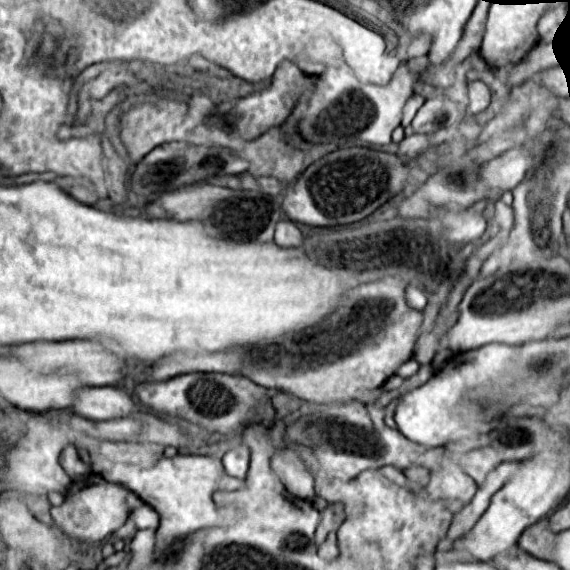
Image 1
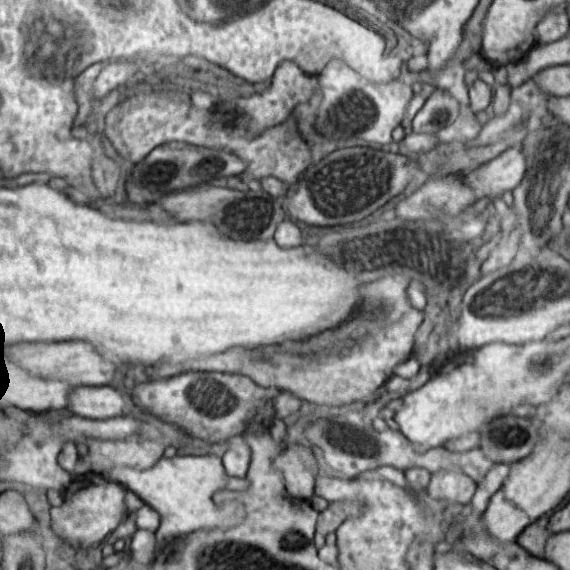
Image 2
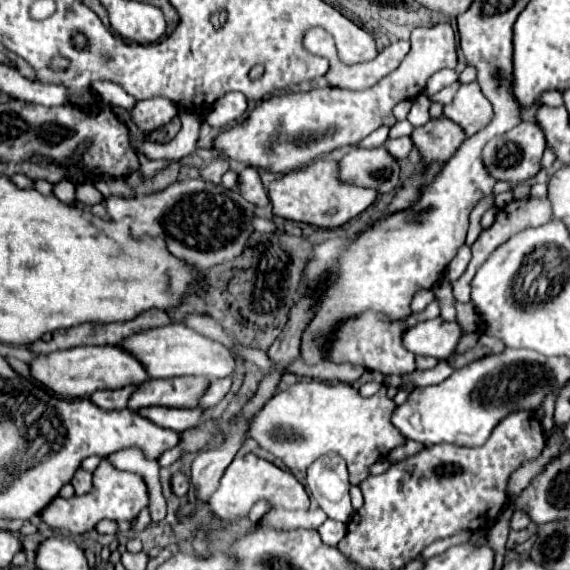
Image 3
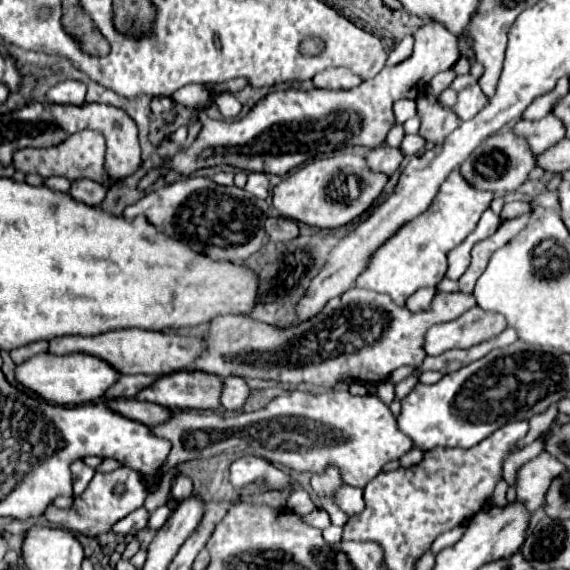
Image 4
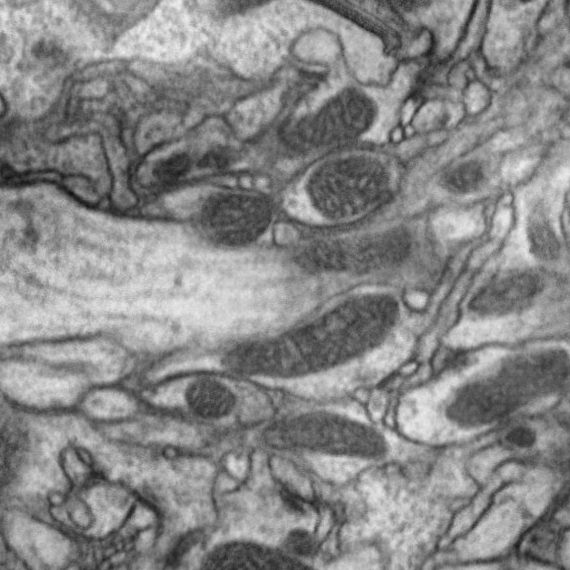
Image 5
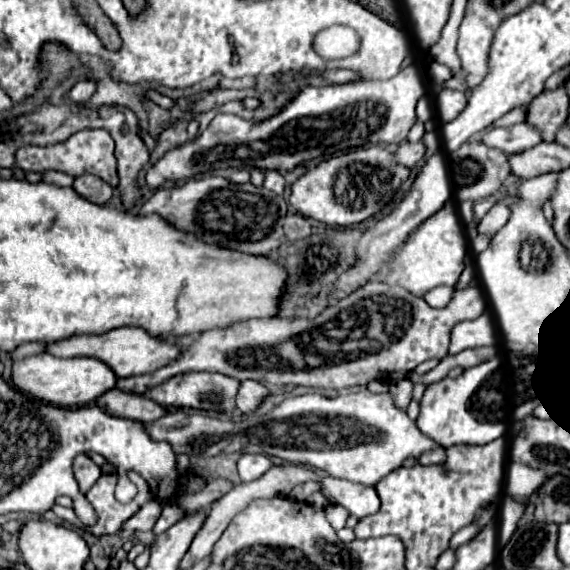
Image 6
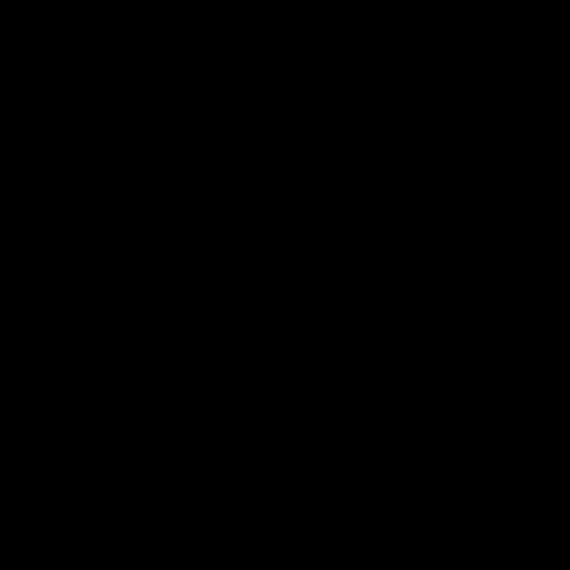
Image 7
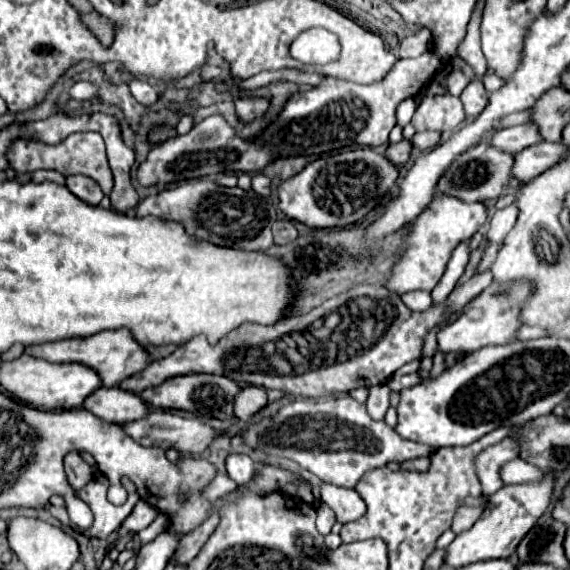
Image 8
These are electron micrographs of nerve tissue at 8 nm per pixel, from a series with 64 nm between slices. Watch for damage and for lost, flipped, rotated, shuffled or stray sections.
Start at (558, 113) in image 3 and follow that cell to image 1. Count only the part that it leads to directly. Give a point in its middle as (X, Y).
(493, 148)

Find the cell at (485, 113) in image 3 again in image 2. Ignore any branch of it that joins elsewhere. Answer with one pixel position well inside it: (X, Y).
(481, 92)

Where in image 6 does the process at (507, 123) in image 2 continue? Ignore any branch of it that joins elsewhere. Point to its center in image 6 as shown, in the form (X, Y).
(549, 113)

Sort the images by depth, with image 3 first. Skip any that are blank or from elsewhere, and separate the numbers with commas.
3, 4, 6, 8, 5, 1, 2

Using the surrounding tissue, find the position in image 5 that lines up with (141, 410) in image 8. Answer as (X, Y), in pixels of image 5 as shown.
(141, 410)

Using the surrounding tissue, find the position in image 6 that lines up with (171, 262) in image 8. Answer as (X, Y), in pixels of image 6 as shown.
(180, 260)

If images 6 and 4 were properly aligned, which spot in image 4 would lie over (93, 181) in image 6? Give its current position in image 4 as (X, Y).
(87, 182)

